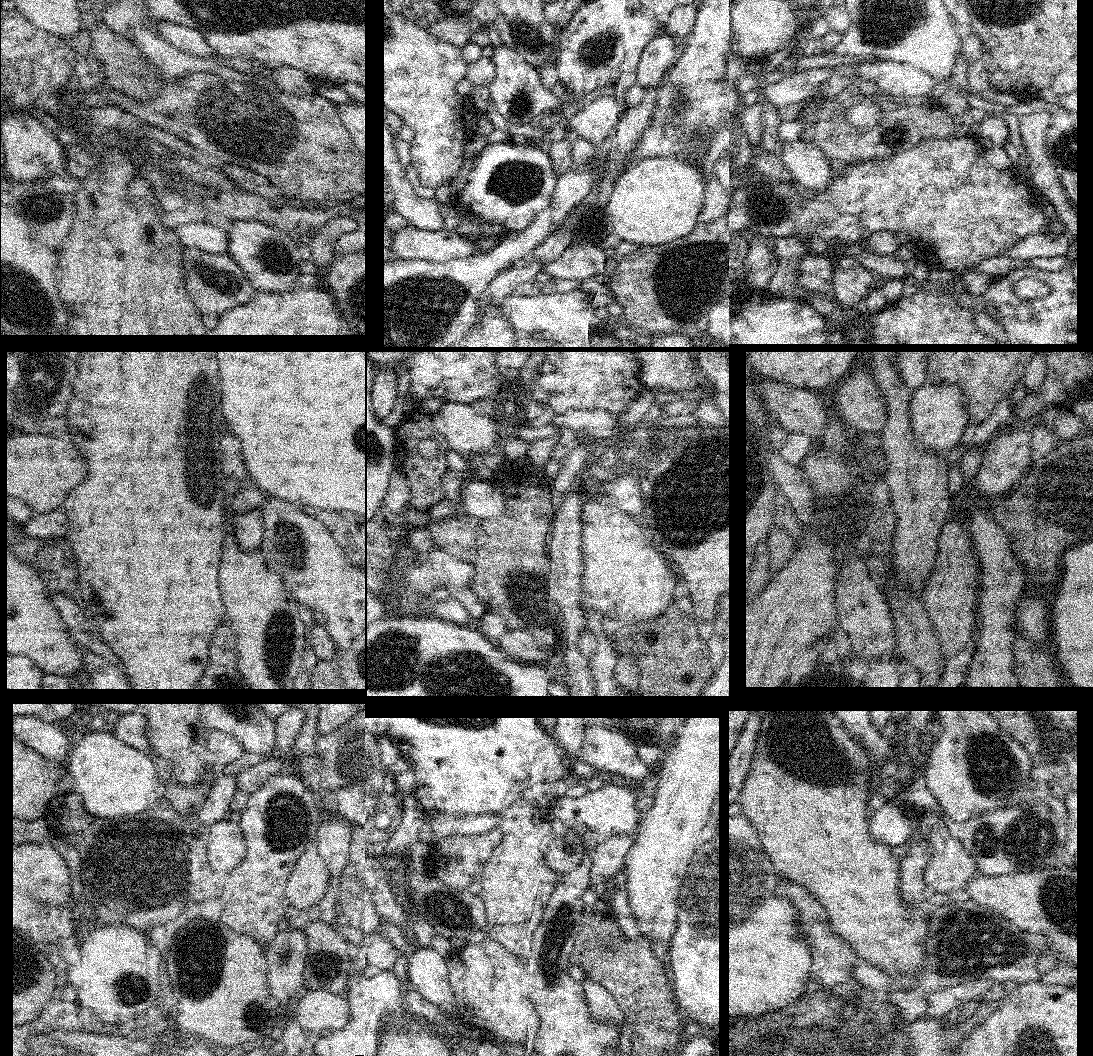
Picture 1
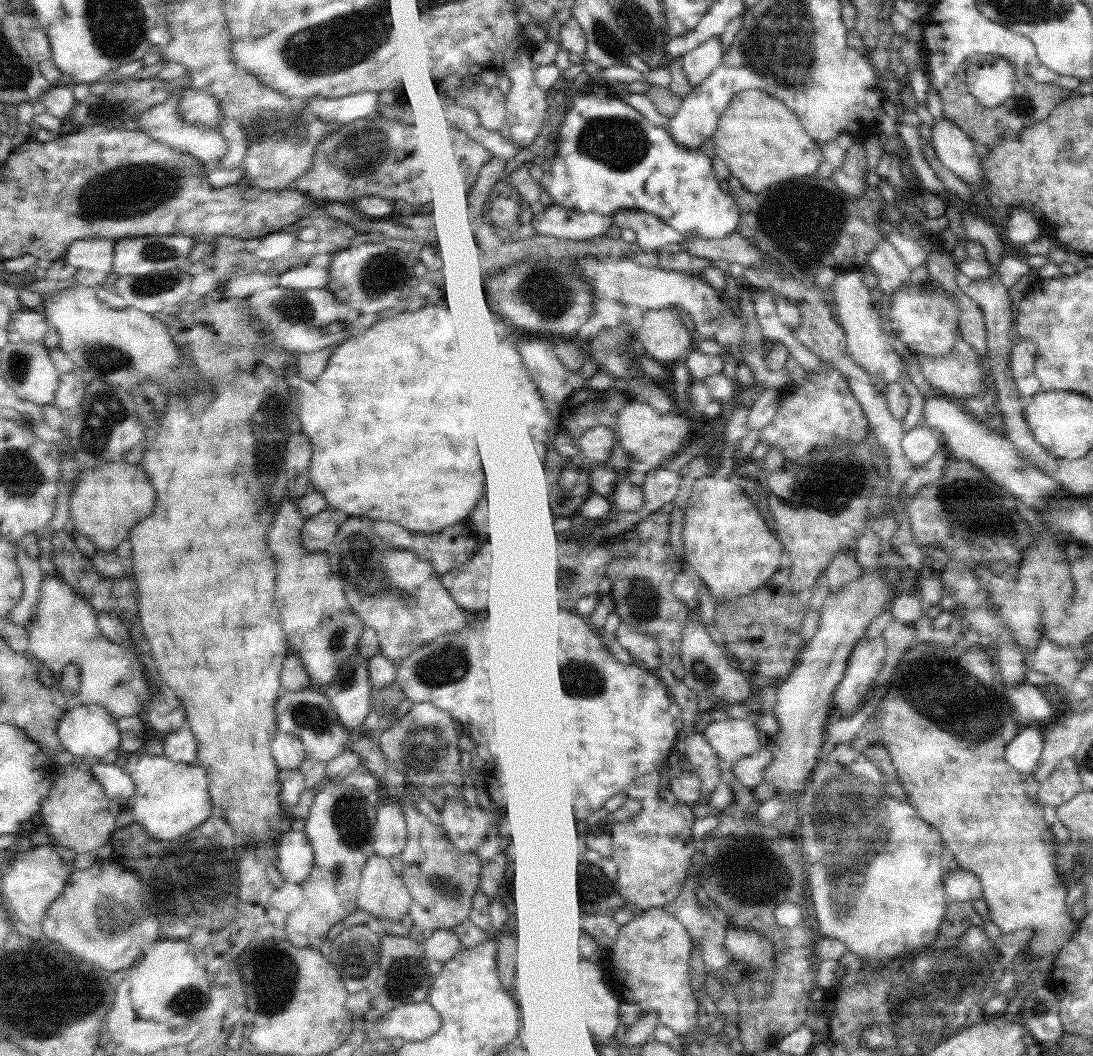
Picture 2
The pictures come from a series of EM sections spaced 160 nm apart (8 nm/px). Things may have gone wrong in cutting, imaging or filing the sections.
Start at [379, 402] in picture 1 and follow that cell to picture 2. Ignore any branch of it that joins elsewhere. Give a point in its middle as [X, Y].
[554, 382]

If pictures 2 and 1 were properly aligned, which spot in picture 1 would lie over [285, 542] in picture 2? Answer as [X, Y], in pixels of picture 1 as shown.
[222, 532]

